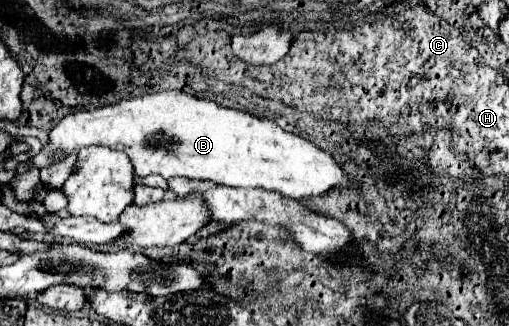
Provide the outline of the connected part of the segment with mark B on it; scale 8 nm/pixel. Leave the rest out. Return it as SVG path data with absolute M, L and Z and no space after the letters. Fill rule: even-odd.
M169 90L169 92L155 92L145 96L135 96L129 100L121 100L117 104L101 106L97 110L85 110L85 112L73 112L67 114L49 134L49 146L43 148L43 152L29 160L29 164L19 164L17 172L27 172L31 168L45 168L57 160L49 158L49 152L65 150L65 156L73 150L79 150L83 146L101 144L111 150L125 152L135 168L137 176L149 176L159 174L163 178L183 176L191 180L213 180L217 184L235 186L235 188L265 188L273 192L281 192L289 198L311 198L311 196L323 196L333 188L355 188L349 180L349 176L343 172L343 168L335 162L335 158L315 146L313 142L291 134L283 128L279 128L273 120L261 120L251 114L231 110L217 106L213 100L197 98L187 92Z

